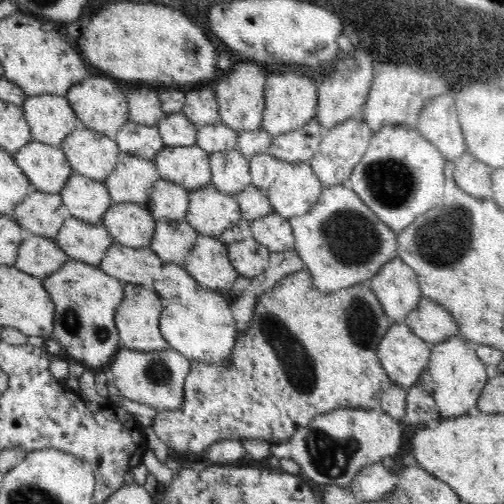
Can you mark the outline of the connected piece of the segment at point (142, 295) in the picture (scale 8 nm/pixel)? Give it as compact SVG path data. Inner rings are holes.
M126 283L123 288L124 300L118 305L114 316L120 348L126 347L138 352L168 350L169 344L159 329L159 318L163 308L162 298L155 291L150 291L141 285Z

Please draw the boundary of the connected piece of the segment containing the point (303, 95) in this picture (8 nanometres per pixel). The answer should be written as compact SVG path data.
M285 68L284 72L267 76L265 82L265 109L263 129L273 137L303 128L315 118L317 88L313 79L304 70Z

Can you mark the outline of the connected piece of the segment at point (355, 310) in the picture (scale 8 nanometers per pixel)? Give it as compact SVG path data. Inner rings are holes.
M307 270L296 271L284 279L268 292L264 292L256 300L252 322L248 324L248 330L236 335L236 342L229 356L220 362L206 362L190 360L190 372L184 380L184 402L174 412L159 412L152 422L152 430L160 438L168 450L180 452L180 454L197 454L200 456L211 444L221 440L242 440L242 439L264 439L272 445L286 442L302 425L309 424L315 416L322 416L324 413L332 412L332 409L380 409L380 398L394 385L393 380L383 369L377 355L378 344L382 336L386 334L392 320L382 308L375 292L372 292L368 283L359 283L355 286L341 289L332 293L320 292L314 285L312 275Z

